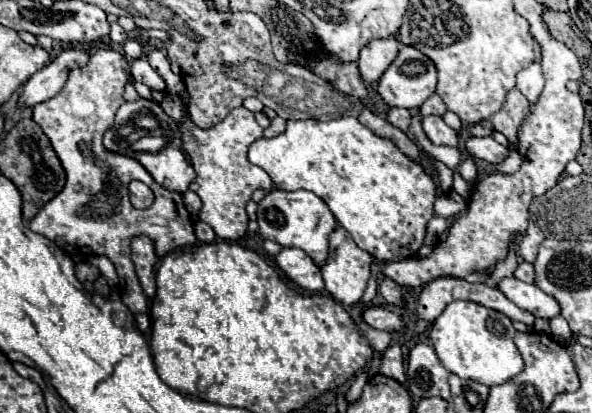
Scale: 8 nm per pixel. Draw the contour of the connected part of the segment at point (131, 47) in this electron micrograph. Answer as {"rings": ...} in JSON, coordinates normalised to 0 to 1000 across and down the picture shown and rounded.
{"rings":[[[213,97],[213,107],[209,107],[209,131],[213,131],[213,140],[223,150],[223,145],[230,145],[230,140],[236,140],[240,136],[240,116],[236,116],[236,107],[230,102],[230,97]]]}

